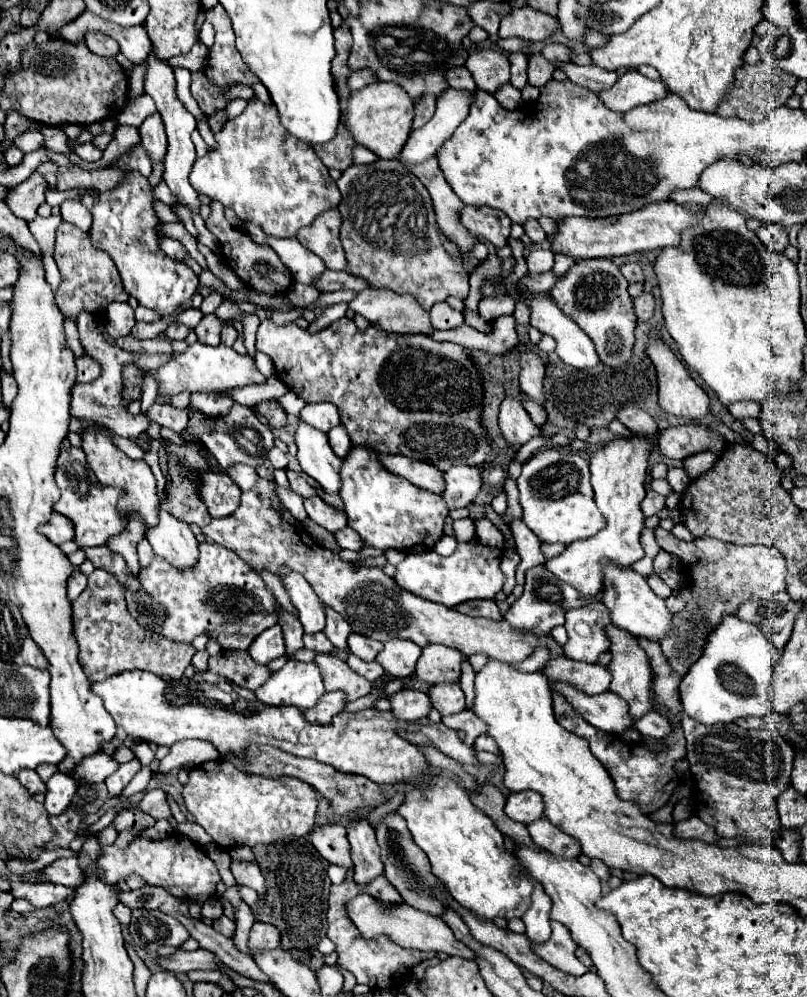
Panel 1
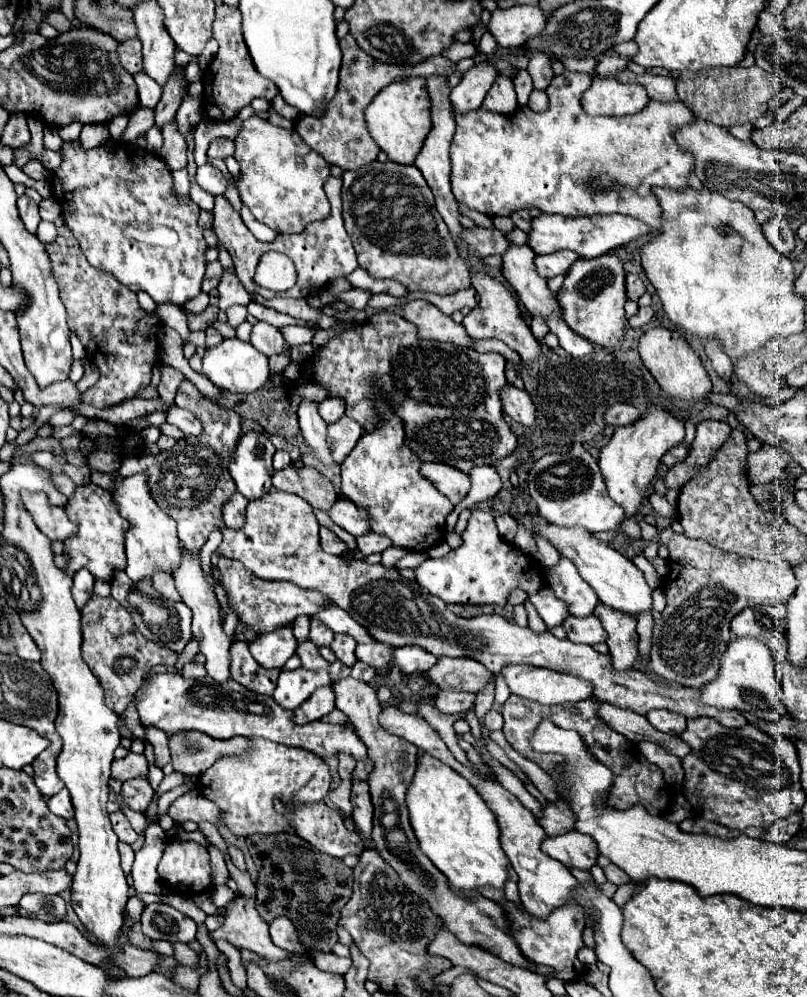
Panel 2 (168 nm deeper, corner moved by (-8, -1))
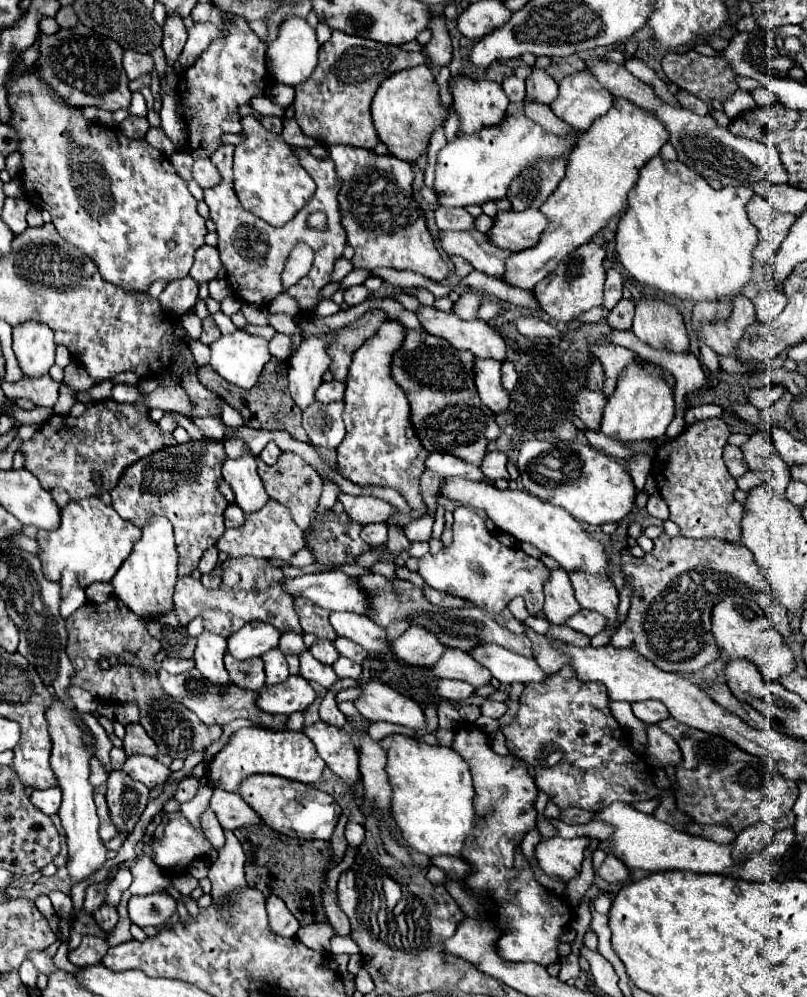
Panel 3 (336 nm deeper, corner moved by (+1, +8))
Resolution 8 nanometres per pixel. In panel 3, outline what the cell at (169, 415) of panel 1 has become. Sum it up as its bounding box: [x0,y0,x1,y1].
[192,416,224,438]

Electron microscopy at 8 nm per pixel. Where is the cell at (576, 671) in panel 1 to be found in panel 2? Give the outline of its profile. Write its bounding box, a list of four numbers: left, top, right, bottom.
[499,663,593,705]

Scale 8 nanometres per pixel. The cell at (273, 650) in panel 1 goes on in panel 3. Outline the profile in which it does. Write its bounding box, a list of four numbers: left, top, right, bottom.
[228,622,280,660]

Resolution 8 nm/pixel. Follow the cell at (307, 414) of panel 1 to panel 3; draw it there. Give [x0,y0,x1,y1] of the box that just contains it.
[316,380,344,404]

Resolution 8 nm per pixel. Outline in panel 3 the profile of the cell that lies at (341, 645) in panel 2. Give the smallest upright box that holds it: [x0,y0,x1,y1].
[310,638,340,664]

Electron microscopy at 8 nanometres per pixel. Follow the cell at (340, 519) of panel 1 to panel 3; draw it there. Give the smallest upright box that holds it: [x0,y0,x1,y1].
[338,494,396,524]

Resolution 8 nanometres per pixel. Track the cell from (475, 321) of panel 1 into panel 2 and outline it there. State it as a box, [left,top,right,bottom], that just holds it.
[343,161,471,295]

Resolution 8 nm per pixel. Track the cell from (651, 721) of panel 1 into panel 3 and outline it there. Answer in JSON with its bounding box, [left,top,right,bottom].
[632,700,670,724]

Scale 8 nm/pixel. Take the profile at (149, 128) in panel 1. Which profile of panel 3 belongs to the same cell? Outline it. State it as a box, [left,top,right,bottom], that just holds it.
[162,16,186,68]

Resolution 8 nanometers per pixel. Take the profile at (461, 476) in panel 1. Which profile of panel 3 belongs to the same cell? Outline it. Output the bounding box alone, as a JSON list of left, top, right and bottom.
[480,452,510,482]

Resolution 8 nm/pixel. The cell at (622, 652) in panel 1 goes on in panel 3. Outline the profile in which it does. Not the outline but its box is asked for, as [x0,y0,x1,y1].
[570,572,618,636]

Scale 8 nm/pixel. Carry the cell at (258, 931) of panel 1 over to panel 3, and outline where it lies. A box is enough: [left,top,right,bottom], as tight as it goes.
[266,896,298,938]

